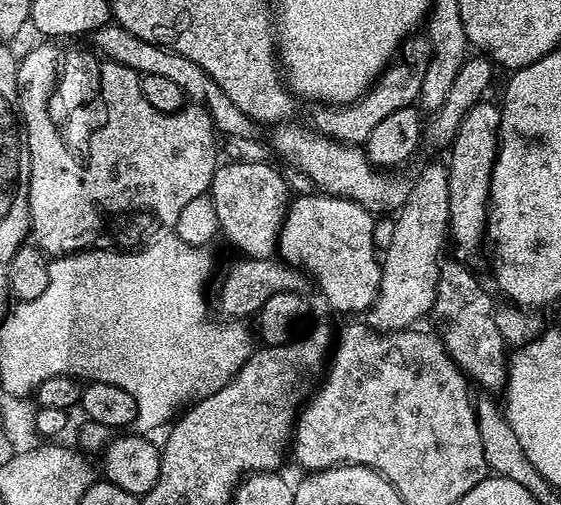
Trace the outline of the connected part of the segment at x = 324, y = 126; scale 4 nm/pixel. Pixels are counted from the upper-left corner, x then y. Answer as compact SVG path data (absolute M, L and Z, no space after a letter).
M415 34L406 37L402 47L389 68L382 71L382 75L375 80L373 86L358 100L341 106L322 106L315 114L313 127L333 140L341 140L344 144L355 146L365 145L368 134L376 130L376 126L383 118L388 118L398 108L411 107L420 94L420 82L424 82L424 70L428 70L430 53L432 51L431 37L425 34Z

